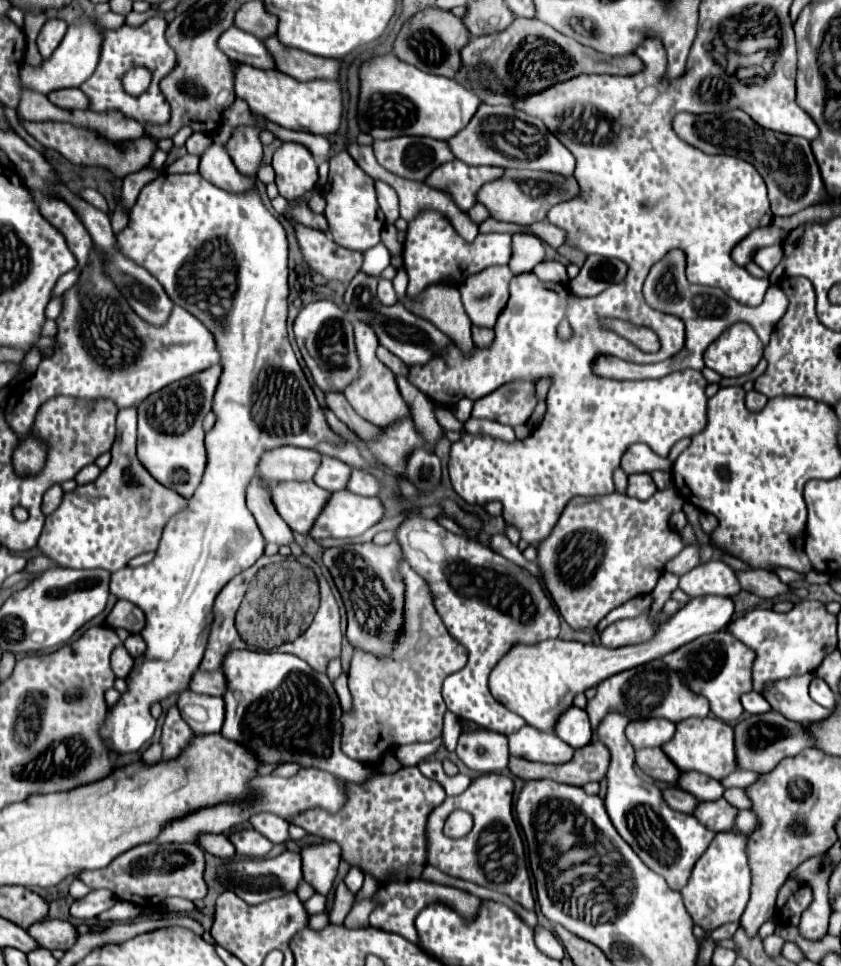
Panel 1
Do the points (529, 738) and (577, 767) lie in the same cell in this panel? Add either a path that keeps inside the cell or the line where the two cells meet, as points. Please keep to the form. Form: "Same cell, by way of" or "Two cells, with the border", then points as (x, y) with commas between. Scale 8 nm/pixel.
Two cells, with the border (511, 755), (532, 762), (541, 762), (546, 764), (563, 764), (564, 762), (568, 762), (568, 760), (571, 760), (573, 758), (575, 749)

